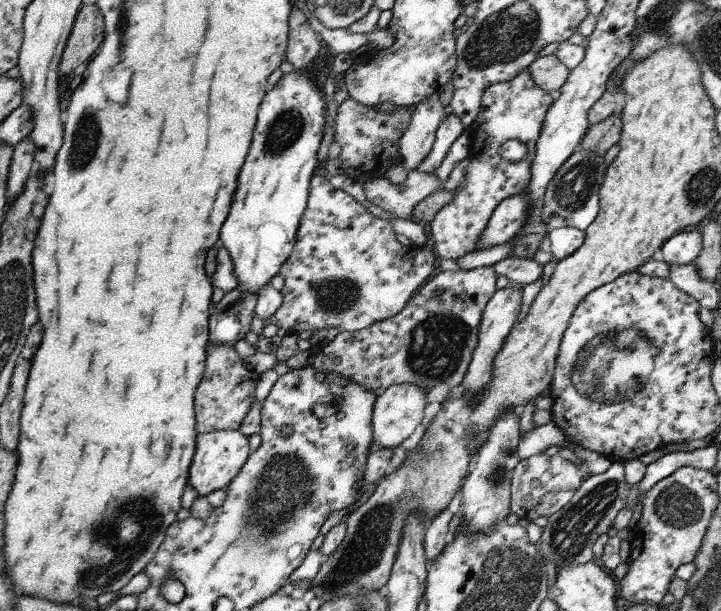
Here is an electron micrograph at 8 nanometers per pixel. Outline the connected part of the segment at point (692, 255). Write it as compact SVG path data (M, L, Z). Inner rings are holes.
M698 230L678 232L658 250L661 260L670 264L695 262L702 250L702 235Z

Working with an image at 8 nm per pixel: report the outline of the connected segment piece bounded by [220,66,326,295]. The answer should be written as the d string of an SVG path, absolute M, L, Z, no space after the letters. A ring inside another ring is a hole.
M311 66L303 70L293 70L280 78L278 84L266 94L260 106L254 140L246 156L246 162L242 166L242 172L238 176L232 210L220 232L220 242L228 250L234 262L238 286L246 292L258 295L258 290L262 290L270 283L292 254L298 227L307 207L311 178L315 174L314 169L318 166L316 154L325 132L326 103L324 90L322 90L323 81L324 76L318 74Z

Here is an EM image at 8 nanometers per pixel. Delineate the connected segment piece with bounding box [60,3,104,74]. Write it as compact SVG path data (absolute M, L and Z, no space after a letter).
M84 4L75 18L70 40L63 61L60 62L60 72L70 74L76 72L80 64L86 64L88 59L98 50L104 40L103 12L98 4Z

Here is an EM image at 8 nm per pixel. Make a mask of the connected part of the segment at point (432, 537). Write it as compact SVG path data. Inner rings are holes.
M444 508L436 518L432 518L427 524L424 537L424 552L428 561L444 550L444 546L454 538L454 515Z

